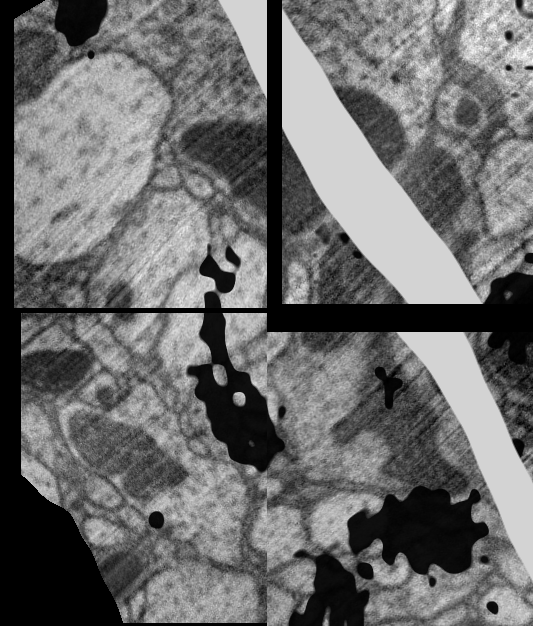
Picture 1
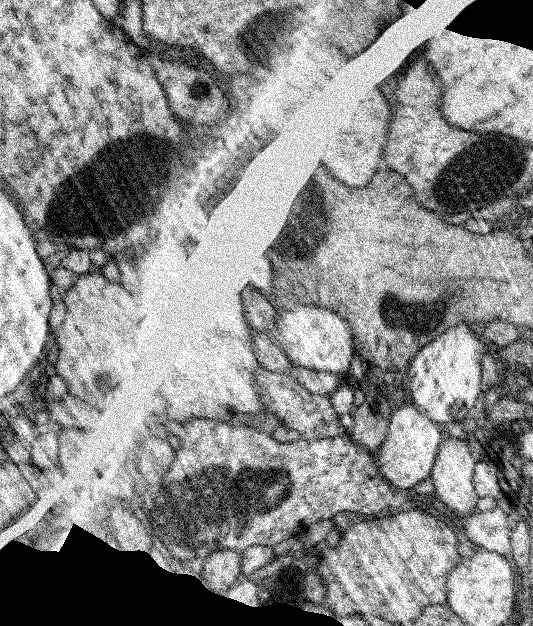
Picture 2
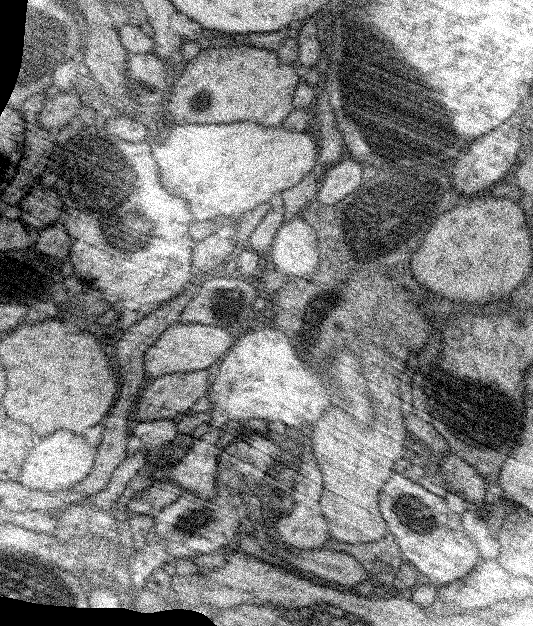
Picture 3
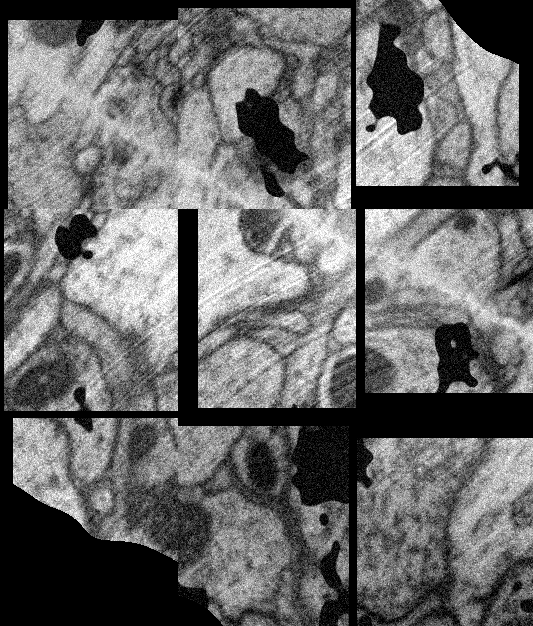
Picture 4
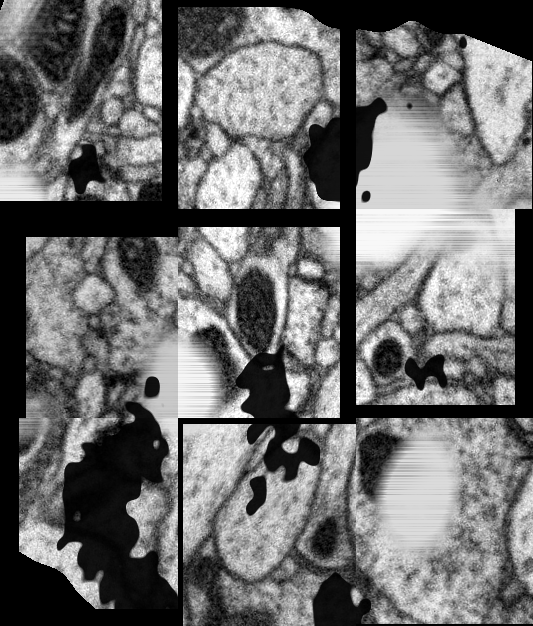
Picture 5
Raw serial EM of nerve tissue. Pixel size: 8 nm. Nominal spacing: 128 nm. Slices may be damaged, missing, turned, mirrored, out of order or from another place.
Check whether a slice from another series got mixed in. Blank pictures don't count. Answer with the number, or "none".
none

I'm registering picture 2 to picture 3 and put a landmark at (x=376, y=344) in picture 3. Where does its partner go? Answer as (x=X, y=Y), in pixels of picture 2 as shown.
(x=420, y=238)

